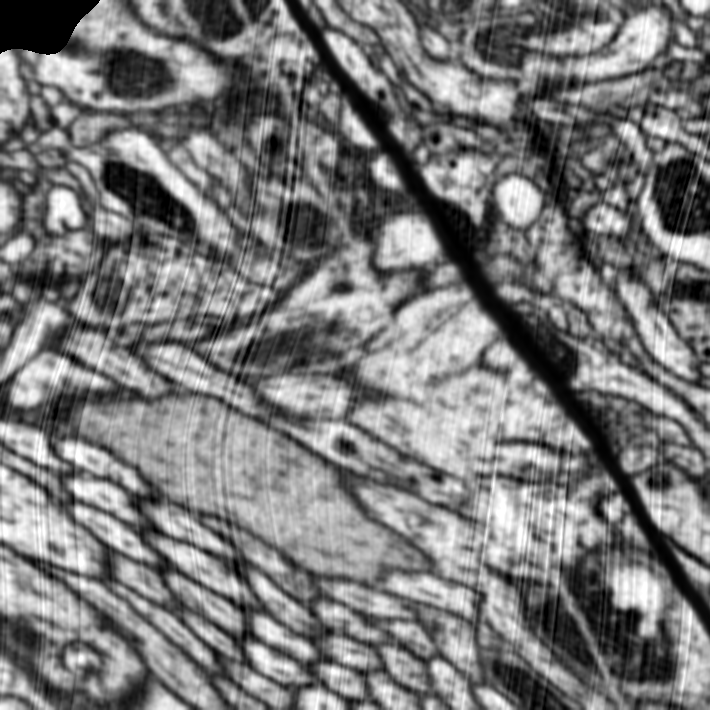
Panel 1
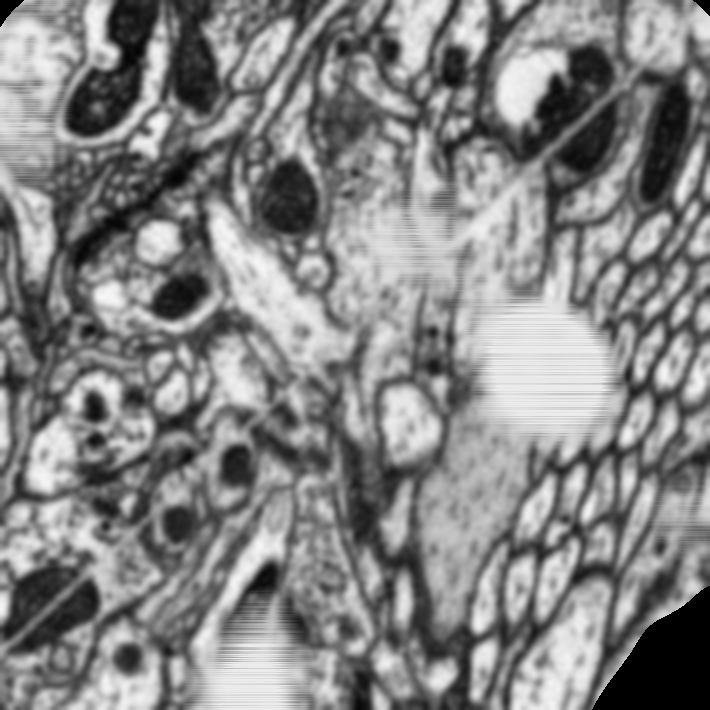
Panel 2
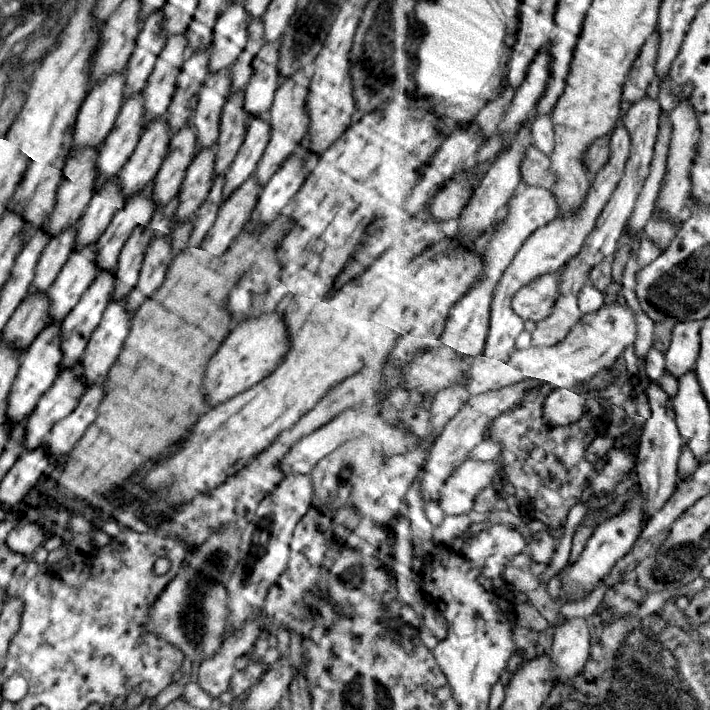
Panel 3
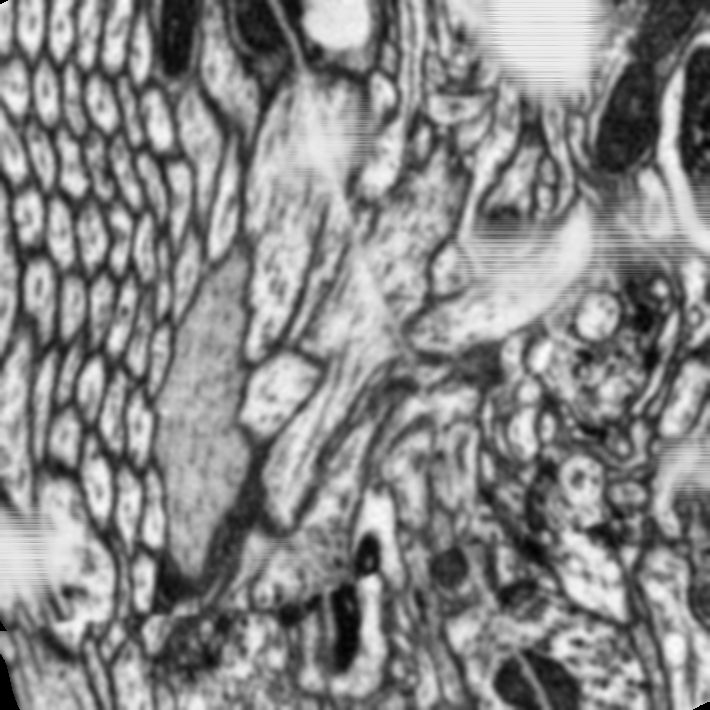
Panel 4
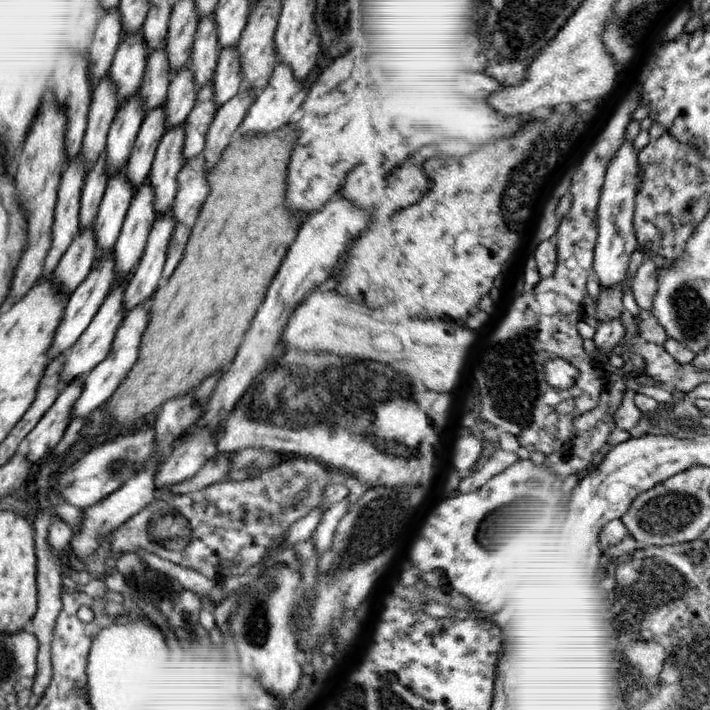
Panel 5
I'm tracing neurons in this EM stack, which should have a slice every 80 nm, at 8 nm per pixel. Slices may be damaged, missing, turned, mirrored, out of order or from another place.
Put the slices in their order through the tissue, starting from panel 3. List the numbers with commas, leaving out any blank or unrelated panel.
3, 4, 2, 1, 5

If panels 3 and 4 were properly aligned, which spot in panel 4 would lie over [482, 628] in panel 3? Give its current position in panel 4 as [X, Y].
[593, 560]

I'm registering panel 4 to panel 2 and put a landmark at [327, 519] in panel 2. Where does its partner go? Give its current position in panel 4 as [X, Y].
[321, 497]

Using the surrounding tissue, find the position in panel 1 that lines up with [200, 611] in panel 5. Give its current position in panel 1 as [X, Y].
[85, 217]

